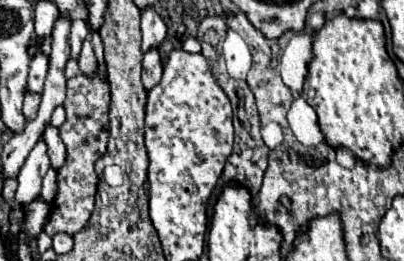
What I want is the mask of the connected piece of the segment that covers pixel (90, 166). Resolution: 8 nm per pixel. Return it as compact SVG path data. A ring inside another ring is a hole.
M100 69L94 71L92 77L78 73L68 79L68 95L64 101L66 121L60 127L60 137L66 145L66 163L58 169L58 195L52 201L50 217L44 225L44 231L54 237L56 233L78 233L92 215L96 181L100 181L94 173L94 163L106 153L108 137L110 137L110 121L108 121L108 105L110 105L110 87Z

